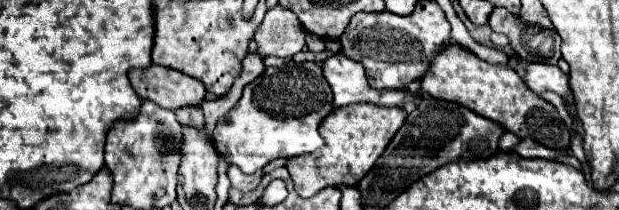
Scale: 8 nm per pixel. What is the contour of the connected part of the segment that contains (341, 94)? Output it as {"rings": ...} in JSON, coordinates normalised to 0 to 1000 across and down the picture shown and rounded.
{"rings":[[[541,252],[522,290],[522,367],[535,405],[535,433],[541,452],[541,510],[583,481],[612,490],[616,433],[596,405],[590,319],[577,290],[561,281],[551,252]]]}

